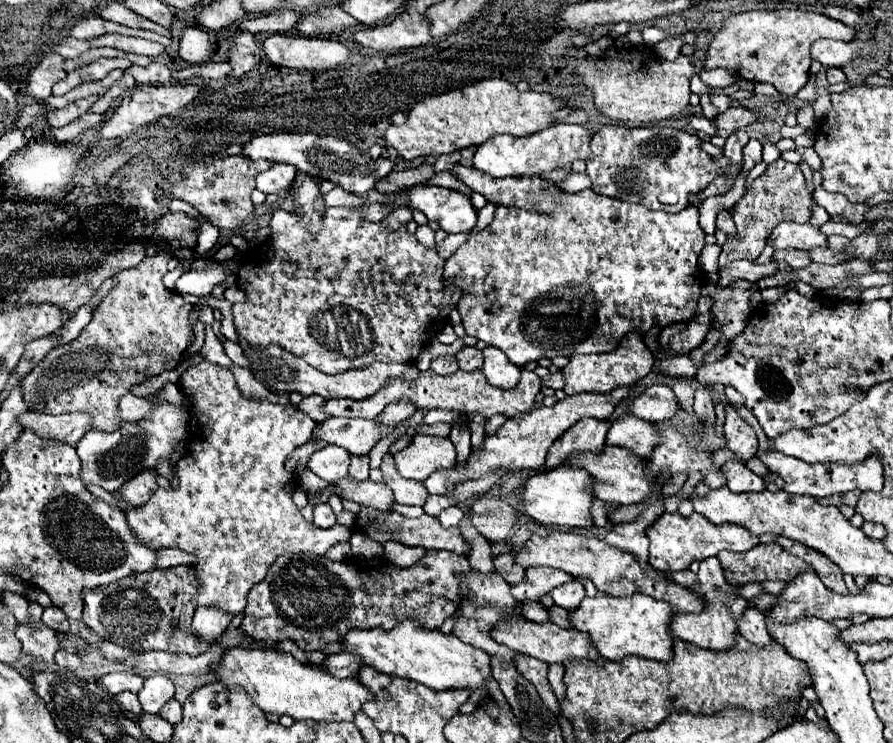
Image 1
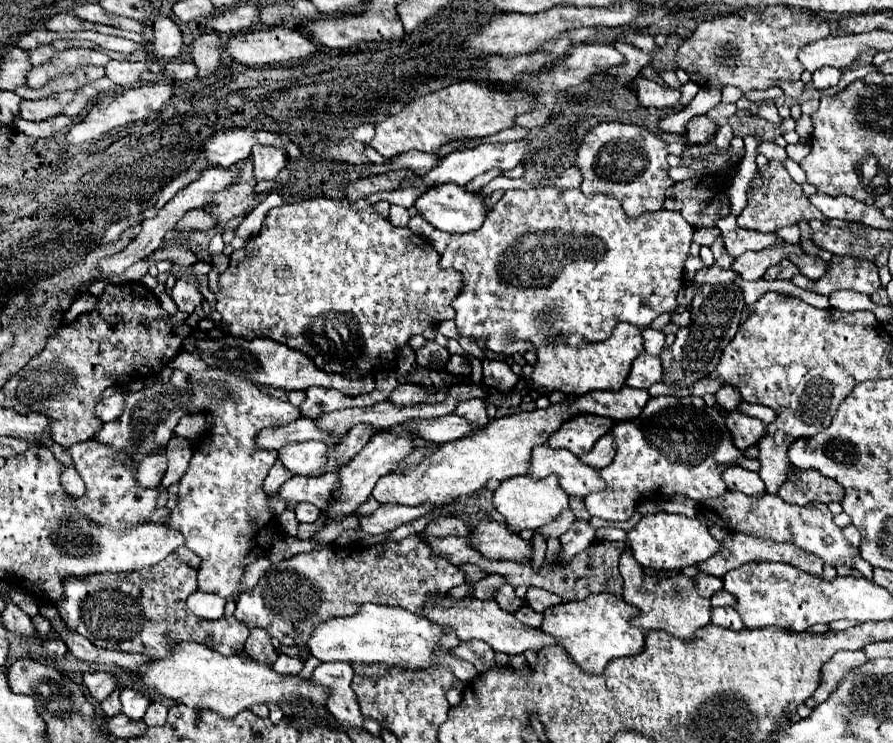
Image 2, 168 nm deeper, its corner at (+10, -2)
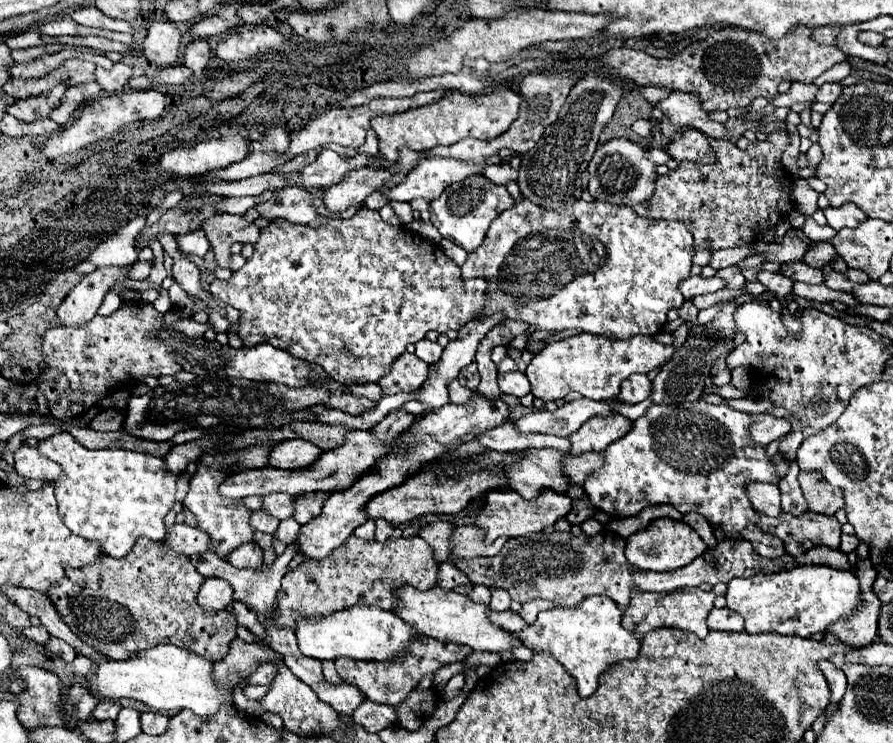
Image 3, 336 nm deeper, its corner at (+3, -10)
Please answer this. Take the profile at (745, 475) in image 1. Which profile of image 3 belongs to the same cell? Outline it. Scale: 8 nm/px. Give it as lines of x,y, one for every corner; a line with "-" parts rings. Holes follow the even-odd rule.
749,483
749,487
745,487
745,493
749,495
755,511
761,511
769,517
777,517
781,513
779,487
775,483

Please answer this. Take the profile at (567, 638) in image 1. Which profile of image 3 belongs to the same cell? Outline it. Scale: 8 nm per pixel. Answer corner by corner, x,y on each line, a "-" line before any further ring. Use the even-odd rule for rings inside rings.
407,585
397,591
397,597
399,597
399,605
395,613
427,637
467,645
473,651
489,651
489,653
505,653
505,651
513,651
515,647
523,645
513,633
489,621
489,611
491,611
489,605
473,603
469,597
459,595
455,591
445,591
443,587
419,591

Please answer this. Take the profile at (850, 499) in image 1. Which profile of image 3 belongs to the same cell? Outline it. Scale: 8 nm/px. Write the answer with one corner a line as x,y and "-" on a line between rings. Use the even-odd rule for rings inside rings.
819,471
799,473
799,485
803,489
809,511
823,513
823,515
835,515
835,511
841,509
843,491
829,485
827,479

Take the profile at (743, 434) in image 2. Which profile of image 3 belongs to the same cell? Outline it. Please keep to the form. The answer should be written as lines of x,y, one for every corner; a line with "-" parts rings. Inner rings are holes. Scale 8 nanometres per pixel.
767,413
753,415
753,423
749,425
751,439
757,445
763,445
763,447
767,447
771,441
777,441
777,439
785,437
789,431
791,431
789,421
777,419
777,417
767,415

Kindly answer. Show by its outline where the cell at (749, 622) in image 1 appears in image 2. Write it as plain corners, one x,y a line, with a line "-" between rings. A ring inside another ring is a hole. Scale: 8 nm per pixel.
712,607
712,623
726,629
734,629
734,631
744,629
744,623
740,615
734,611
734,607

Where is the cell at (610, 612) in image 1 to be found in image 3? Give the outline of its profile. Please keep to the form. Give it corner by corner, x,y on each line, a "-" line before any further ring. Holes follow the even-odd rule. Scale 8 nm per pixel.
603,595
589,597
575,609
553,607
539,613
537,621
519,631
517,637
533,651
549,651
569,671
569,675
575,677
579,695
589,697
595,693
599,685
597,679
603,671
625,659
635,659
641,651
639,639
623,629
621,619
623,611
617,607
617,603
613,603
613,599

